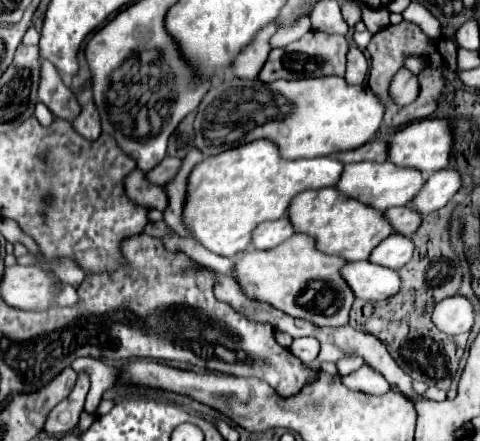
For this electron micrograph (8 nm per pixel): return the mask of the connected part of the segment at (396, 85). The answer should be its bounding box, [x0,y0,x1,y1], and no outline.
[390,68,420,106]

